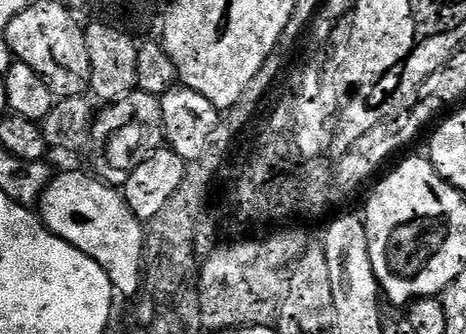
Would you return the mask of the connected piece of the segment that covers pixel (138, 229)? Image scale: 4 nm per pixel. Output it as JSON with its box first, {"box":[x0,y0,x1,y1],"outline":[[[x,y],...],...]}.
{"box":[38,172,146,297],"outline":[[[85,172],[53,175],[40,195],[38,215],[55,236],[94,258],[94,262],[106,270],[112,279],[113,289],[119,295],[121,292],[124,296],[135,297],[141,291],[146,275],[145,225],[133,214],[123,195],[113,185]]]}

